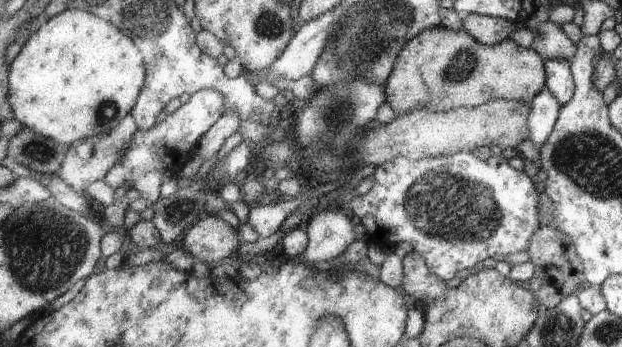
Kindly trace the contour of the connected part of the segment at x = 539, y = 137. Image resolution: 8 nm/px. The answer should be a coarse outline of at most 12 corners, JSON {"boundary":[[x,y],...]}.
{"boundary":[[550,88],[532,101],[529,137],[540,147],[554,131],[561,110]]}

